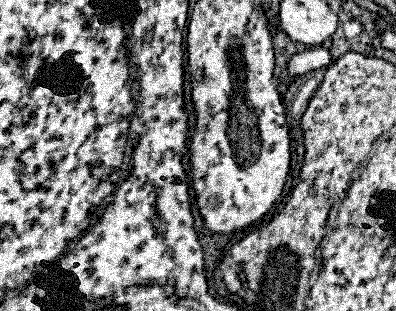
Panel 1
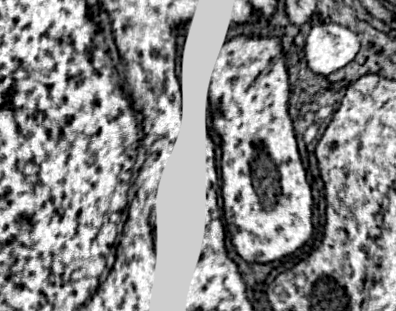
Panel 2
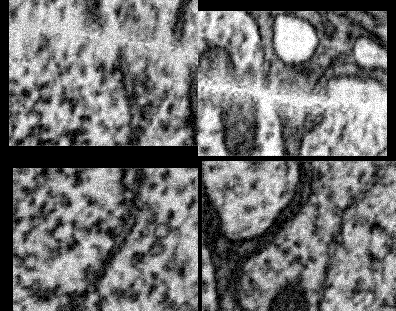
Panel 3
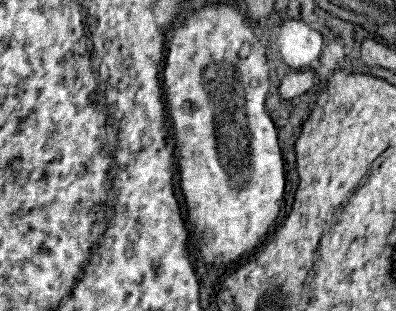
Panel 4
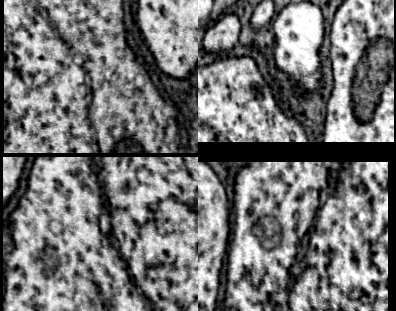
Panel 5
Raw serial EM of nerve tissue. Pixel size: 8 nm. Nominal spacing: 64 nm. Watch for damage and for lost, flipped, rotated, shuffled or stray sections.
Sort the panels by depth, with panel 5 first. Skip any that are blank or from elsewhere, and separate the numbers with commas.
5, 3, 4, 1, 2

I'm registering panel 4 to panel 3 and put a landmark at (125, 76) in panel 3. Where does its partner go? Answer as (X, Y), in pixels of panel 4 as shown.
(97, 107)

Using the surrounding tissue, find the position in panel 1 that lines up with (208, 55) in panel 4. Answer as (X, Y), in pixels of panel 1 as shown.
(223, 20)

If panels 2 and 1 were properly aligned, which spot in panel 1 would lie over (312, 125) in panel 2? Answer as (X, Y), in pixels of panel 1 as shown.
(297, 98)

